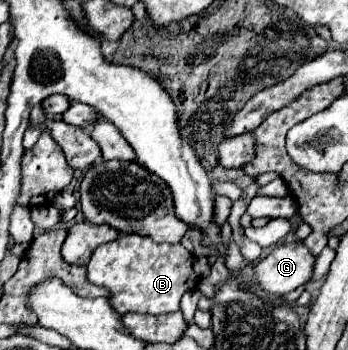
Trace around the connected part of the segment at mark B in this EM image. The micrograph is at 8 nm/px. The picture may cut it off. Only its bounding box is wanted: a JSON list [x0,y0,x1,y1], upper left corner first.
[87,233,199,315]

